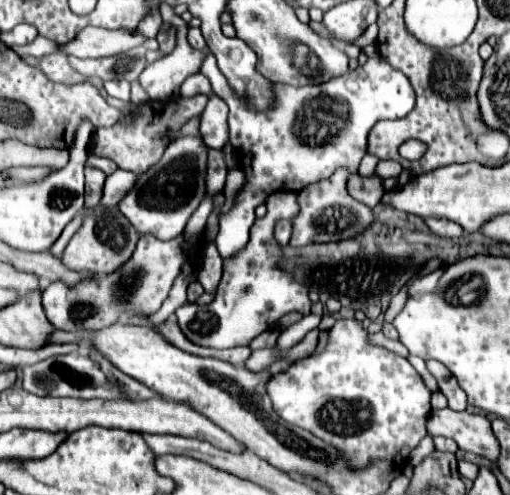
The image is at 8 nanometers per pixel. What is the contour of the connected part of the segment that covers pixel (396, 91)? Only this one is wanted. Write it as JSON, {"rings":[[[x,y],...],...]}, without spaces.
{"rings":[[[205,48],[205,62],[201,66],[201,74],[211,80],[213,92],[219,94],[229,106],[229,142],[239,152],[239,166],[245,172],[245,184],[235,196],[235,208],[221,216],[221,232],[217,234],[217,248],[223,258],[235,256],[249,240],[249,228],[253,224],[253,212],[259,204],[267,200],[271,192],[277,190],[291,190],[299,192],[303,186],[311,182],[319,182],[331,176],[337,168],[347,168],[355,172],[359,168],[361,158],[367,152],[367,136],[369,130],[383,118],[395,120],[407,116],[415,106],[415,92],[407,76],[399,70],[393,70],[385,60],[379,56],[369,58],[363,66],[345,72],[343,76],[335,76],[327,84],[311,84],[311,86],[287,86],[287,84],[273,84],[275,88],[275,108],[267,108],[267,112],[255,112],[255,108],[243,108],[243,96],[235,96],[231,92],[227,78],[217,68],[215,56]]]}

